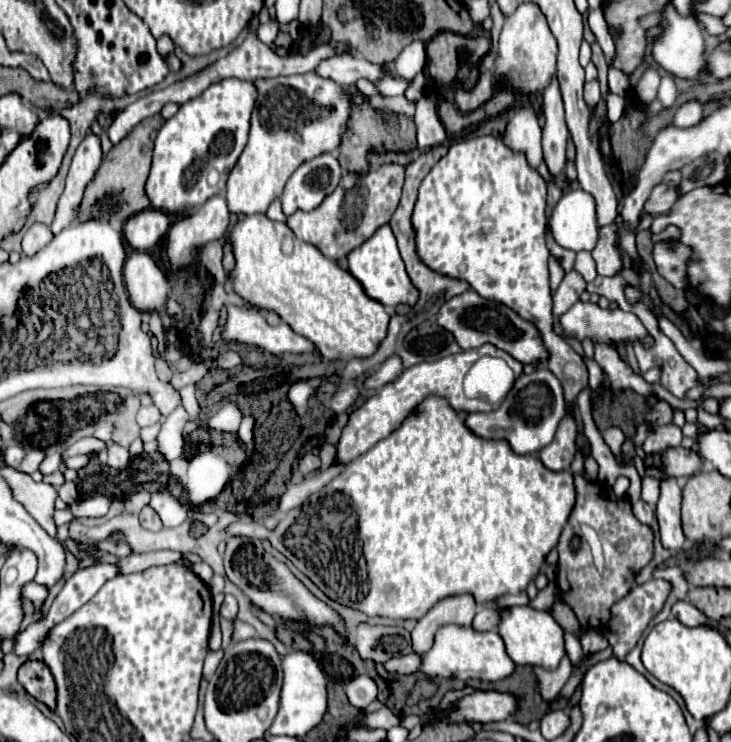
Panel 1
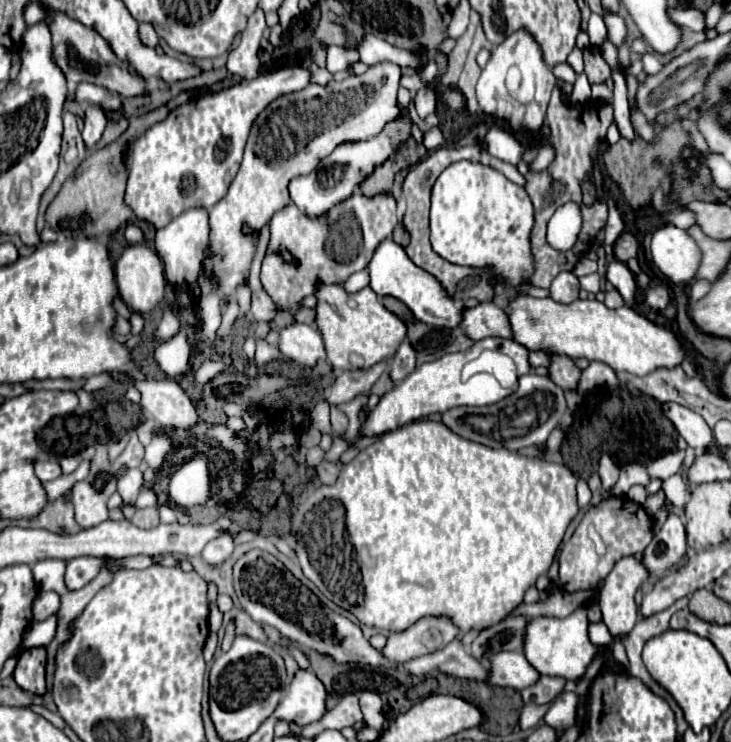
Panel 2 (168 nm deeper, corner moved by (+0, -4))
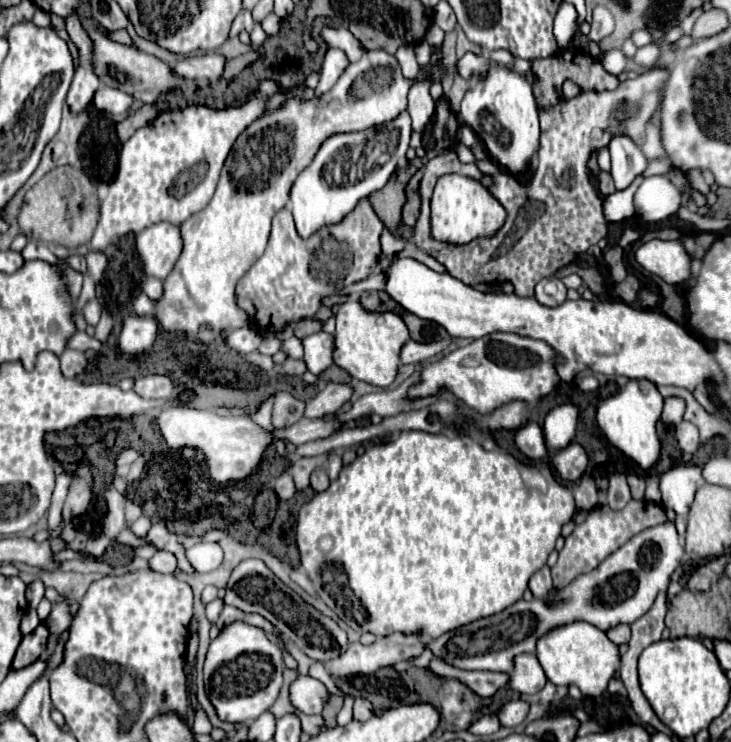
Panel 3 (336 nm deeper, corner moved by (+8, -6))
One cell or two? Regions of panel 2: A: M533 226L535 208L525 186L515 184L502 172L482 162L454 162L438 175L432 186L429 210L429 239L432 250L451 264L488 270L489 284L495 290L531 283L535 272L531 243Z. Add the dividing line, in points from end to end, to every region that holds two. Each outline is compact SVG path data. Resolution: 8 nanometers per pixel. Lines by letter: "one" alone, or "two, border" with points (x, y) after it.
A: one

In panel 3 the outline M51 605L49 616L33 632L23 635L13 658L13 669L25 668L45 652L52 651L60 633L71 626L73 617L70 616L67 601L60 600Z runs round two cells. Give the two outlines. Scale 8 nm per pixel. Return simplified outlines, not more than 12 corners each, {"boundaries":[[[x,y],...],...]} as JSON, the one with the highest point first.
{"boundaries":[[[67,601],[51,605],[44,620],[50,632],[47,651],[56,647],[60,633],[73,619]],[[41,621],[23,635],[13,669],[25,668],[47,652],[50,632]]]}

